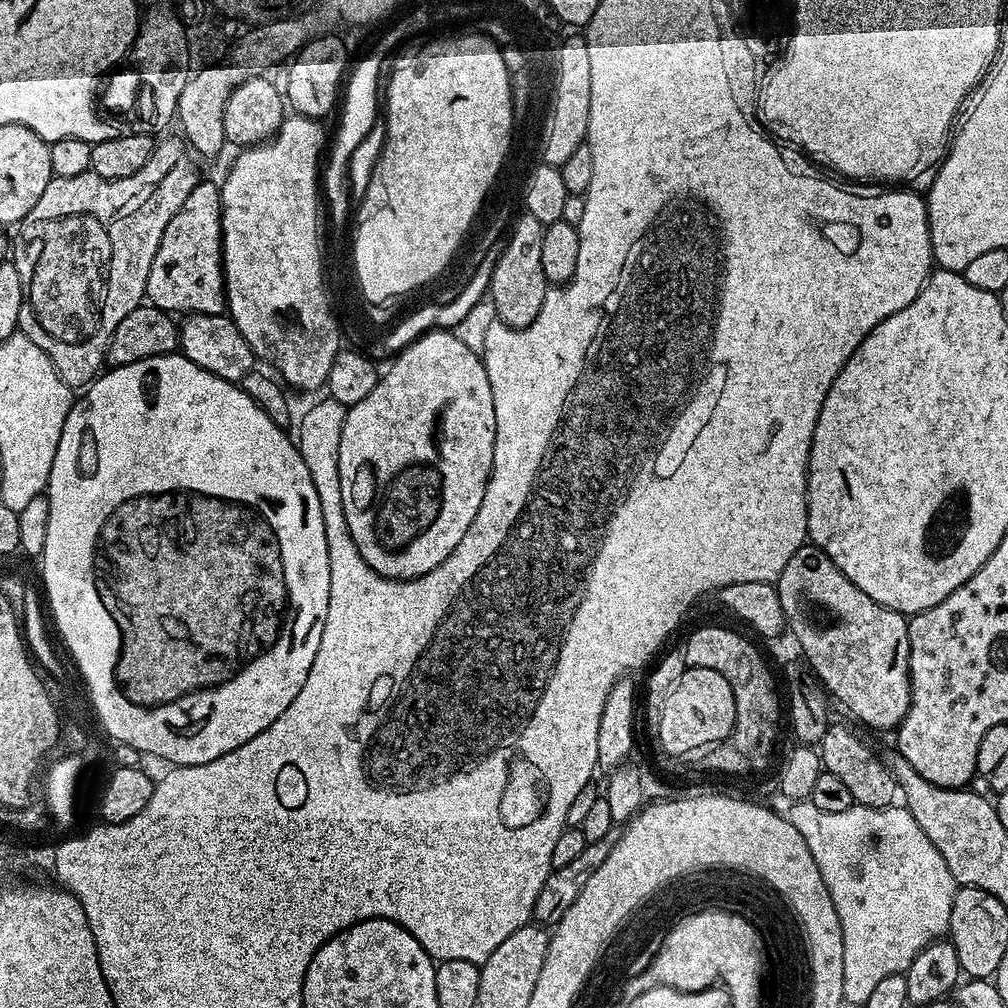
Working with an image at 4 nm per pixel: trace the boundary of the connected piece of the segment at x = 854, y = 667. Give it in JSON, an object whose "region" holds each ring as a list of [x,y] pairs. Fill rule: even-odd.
{"region":[[[811,542],[805,543],[794,558],[786,562],[786,570],[782,570],[774,585],[787,620],[786,628],[798,636],[803,659],[808,660],[807,667],[825,693],[848,708],[849,714],[857,716],[868,728],[899,728],[906,718],[912,697],[909,617],[874,602],[870,594],[862,594],[862,590],[858,590],[858,586],[854,586],[854,582],[850,582],[834,562],[830,562],[825,552]]]}

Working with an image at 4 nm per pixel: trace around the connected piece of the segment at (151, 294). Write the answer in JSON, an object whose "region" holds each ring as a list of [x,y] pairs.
{"region":[[[198,182],[186,202],[170,218],[170,226],[166,226],[166,234],[162,234],[162,242],[158,242],[158,250],[154,254],[154,262],[150,262],[150,274],[146,282],[146,300],[155,308],[169,314],[210,314],[223,316],[226,312],[226,293],[224,290],[224,251],[220,237],[220,189],[214,183]]]}

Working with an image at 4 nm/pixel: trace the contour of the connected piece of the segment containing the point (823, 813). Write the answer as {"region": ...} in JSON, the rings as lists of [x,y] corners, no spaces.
{"region":[[[810,798],[798,804],[800,833],[818,866],[818,874],[822,874],[822,882],[826,882],[826,890],[830,890],[834,910],[838,910],[838,918],[842,922],[842,994],[844,1004],[848,1006],[863,1006],[882,978],[907,973],[921,950],[948,936],[950,910],[958,887],[956,880],[951,876],[942,854],[935,849],[908,810],[904,806],[896,807],[868,808],[864,804],[853,803],[850,810],[829,814],[826,810],[818,810]]]}

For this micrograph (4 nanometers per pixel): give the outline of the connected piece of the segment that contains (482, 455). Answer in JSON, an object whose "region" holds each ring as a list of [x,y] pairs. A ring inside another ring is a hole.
{"region":[[[433,330],[413,340],[400,356],[381,375],[380,381],[362,398],[362,402],[351,405],[345,411],[342,434],[338,442],[338,474],[342,482],[342,506],[346,514],[346,526],[354,546],[358,546],[358,554],[370,565],[379,576],[388,576],[392,580],[412,580],[415,576],[434,570],[462,542],[462,534],[474,522],[474,514],[478,514],[478,506],[482,506],[482,494],[486,494],[488,479],[492,473],[494,462],[494,438],[496,423],[494,422],[494,394],[490,394],[490,378],[484,369],[481,353],[476,352],[464,340],[459,340],[452,330]]]}

